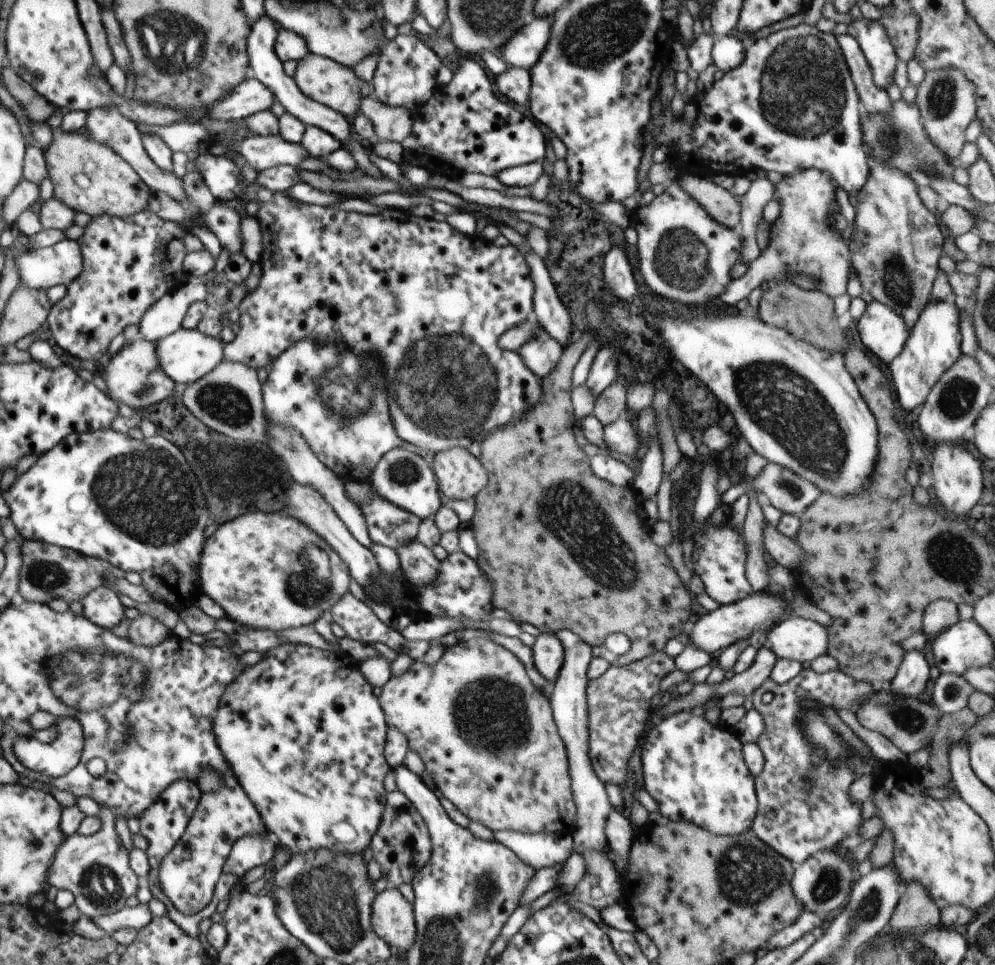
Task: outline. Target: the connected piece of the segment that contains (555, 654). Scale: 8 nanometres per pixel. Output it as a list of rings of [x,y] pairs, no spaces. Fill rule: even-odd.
[[[542,632],[532,646],[534,666],[548,680],[555,682],[564,664],[564,648],[554,632]]]

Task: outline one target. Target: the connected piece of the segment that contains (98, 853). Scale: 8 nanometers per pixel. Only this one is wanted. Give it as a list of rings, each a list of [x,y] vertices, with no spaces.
[[[100,806],[100,820],[102,820],[102,828],[96,832],[84,836],[77,832],[67,837],[67,842],[60,847],[59,852],[55,856],[55,860],[52,863],[51,870],[48,875],[48,887],[54,886],[58,889],[66,889],[72,892],[75,896],[75,904],[80,910],[81,914],[94,920],[98,916],[104,916],[104,914],[114,914],[119,910],[122,910],[124,902],[136,894],[138,891],[138,874],[131,866],[128,866],[128,852],[126,848],[120,844],[118,840],[118,834],[114,830],[114,816],[112,816],[112,810],[110,808],[104,808]]]

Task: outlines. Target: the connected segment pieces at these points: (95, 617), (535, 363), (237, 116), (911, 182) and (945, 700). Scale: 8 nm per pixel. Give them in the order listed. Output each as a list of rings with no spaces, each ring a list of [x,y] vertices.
[[[96,588],[81,603],[83,615],[88,617],[88,620],[100,625],[100,628],[112,630],[114,626],[126,618],[124,615],[125,606],[111,588]]]
[[[542,329],[536,334],[536,338],[528,340],[524,348],[516,352],[526,362],[526,366],[541,379],[556,368],[558,360],[562,358],[562,349],[563,346]]]
[[[246,79],[224,100],[219,100],[214,106],[206,104],[205,109],[213,120],[239,121],[256,112],[270,111],[275,102],[276,96],[272,94],[272,90],[268,90],[266,84],[262,84],[258,79]]]
[[[868,156],[870,176],[856,195],[856,217],[854,233],[851,236],[850,249],[852,262],[850,266],[858,274],[861,290],[870,292],[882,304],[889,306],[907,324],[908,332],[916,326],[920,313],[930,300],[932,287],[936,280],[939,268],[938,262],[944,254],[944,237],[940,232],[934,213],[930,212],[919,195],[919,182],[915,178],[908,178],[904,172]]]
[[[937,672],[932,682],[932,702],[941,714],[964,710],[968,706],[968,698],[975,691],[963,675]]]

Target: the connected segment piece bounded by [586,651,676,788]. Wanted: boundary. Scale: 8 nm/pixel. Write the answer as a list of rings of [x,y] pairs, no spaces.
[[[656,651],[642,660],[623,667],[614,664],[600,678],[589,679],[586,688],[588,702],[588,758],[590,766],[602,784],[615,784],[622,788],[632,773],[629,761],[640,745],[646,722],[655,720],[652,698],[658,694],[660,682],[676,670],[674,657]]]

